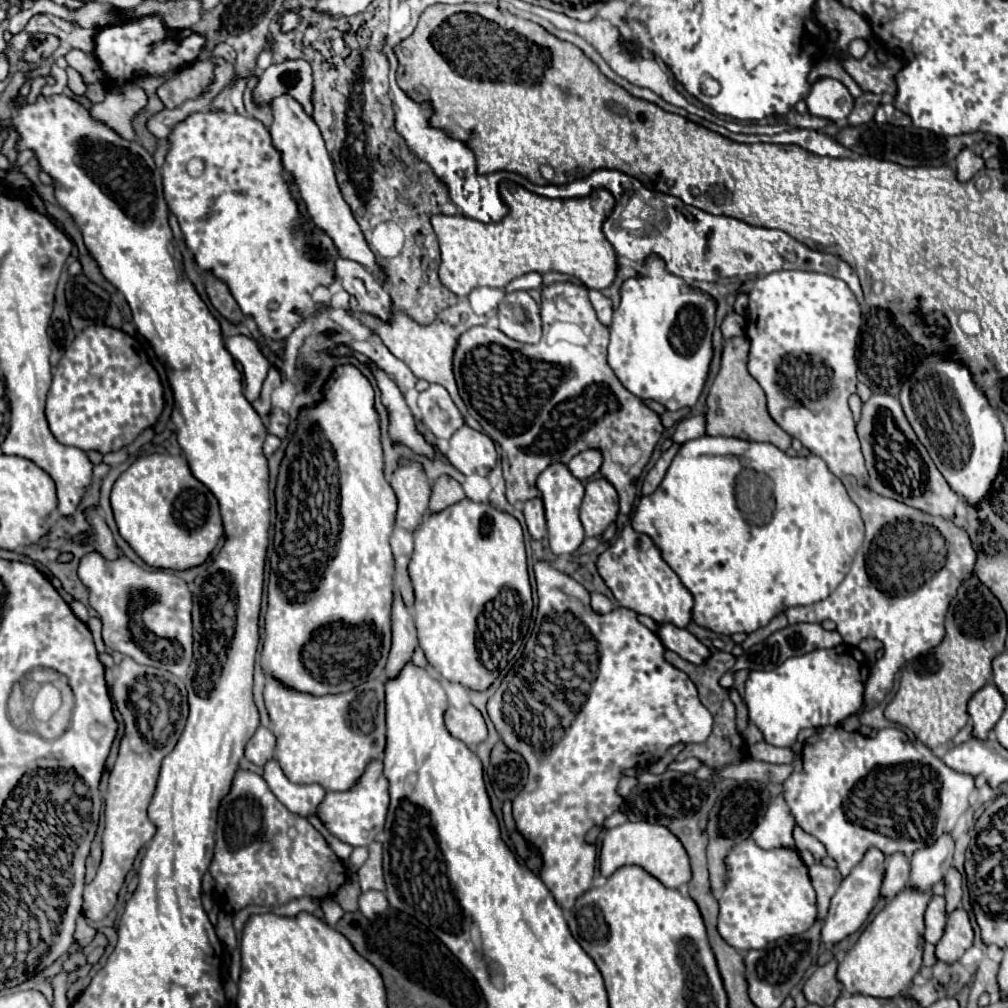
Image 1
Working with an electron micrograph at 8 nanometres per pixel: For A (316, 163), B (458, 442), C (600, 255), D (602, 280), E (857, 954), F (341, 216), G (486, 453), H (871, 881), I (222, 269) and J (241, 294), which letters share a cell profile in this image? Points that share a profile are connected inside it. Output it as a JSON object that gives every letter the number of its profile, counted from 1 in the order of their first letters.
{"A":1,"B":2,"C":3,"D":3,"E":4,"F":1,"G":2,"H":5,"I":6,"J":6}

